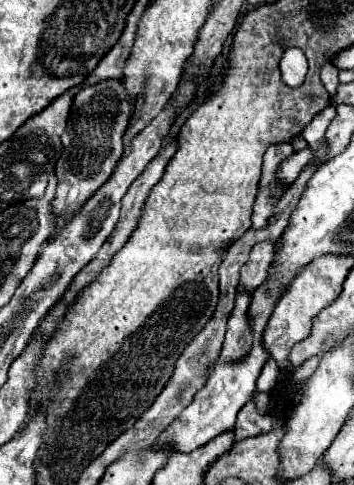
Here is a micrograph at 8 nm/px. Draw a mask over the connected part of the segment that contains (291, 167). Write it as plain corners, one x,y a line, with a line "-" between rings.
310,147
290,155
290,159
286,159
286,163
282,163
282,167
278,167
278,175
282,175
282,183
286,183
286,187
288,187
292,183
292,179
296,179
310,165
312,157
314,157
314,151
310,151

